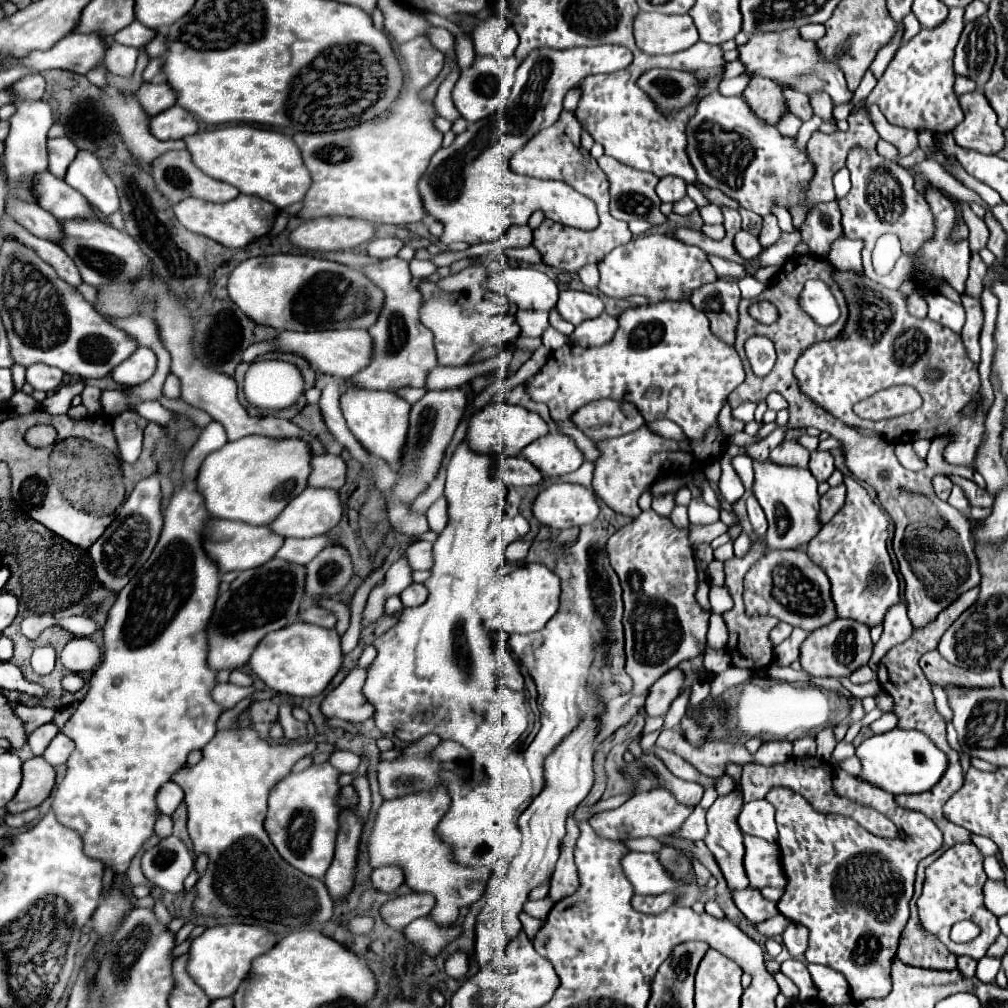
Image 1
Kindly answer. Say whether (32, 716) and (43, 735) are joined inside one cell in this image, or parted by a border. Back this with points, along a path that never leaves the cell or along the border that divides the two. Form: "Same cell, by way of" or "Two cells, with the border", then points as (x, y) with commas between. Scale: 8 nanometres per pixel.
Two cells, with the border (28, 736), (31, 735), (35, 730), (37, 730), (39, 726), (43, 726), (43, 724), (47, 724), (47, 722), (53, 721)

